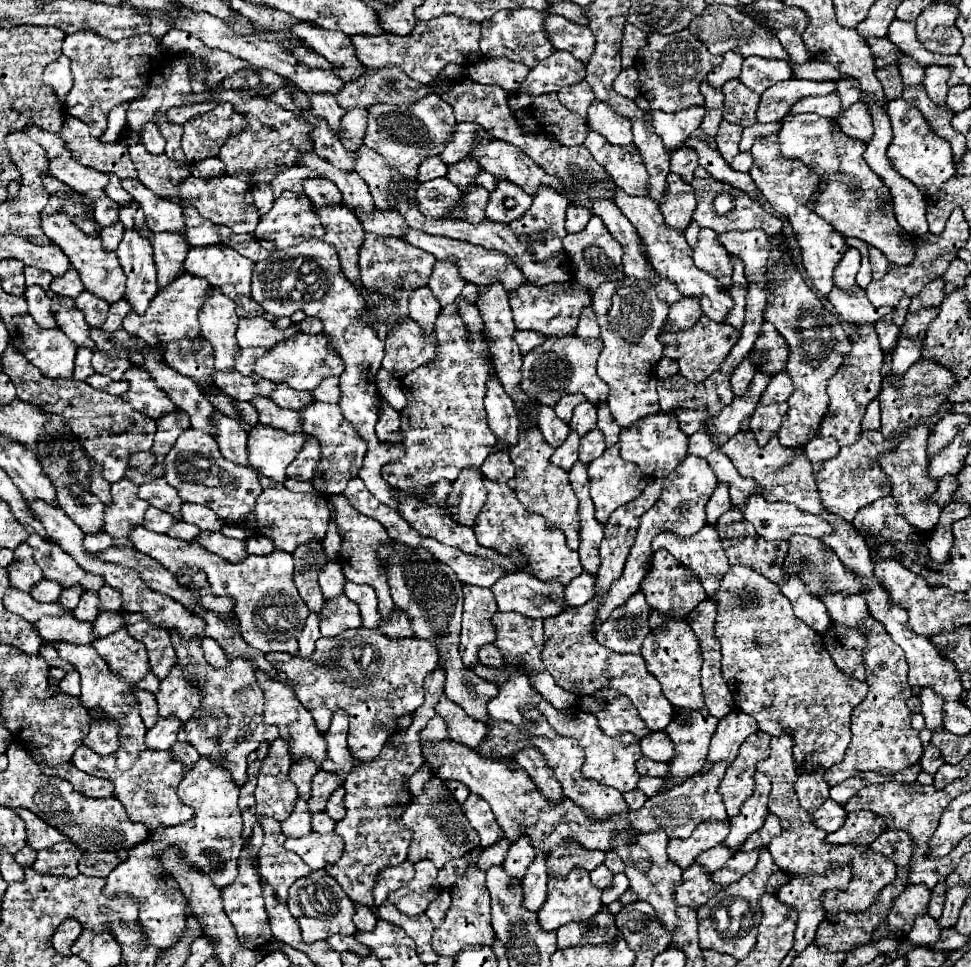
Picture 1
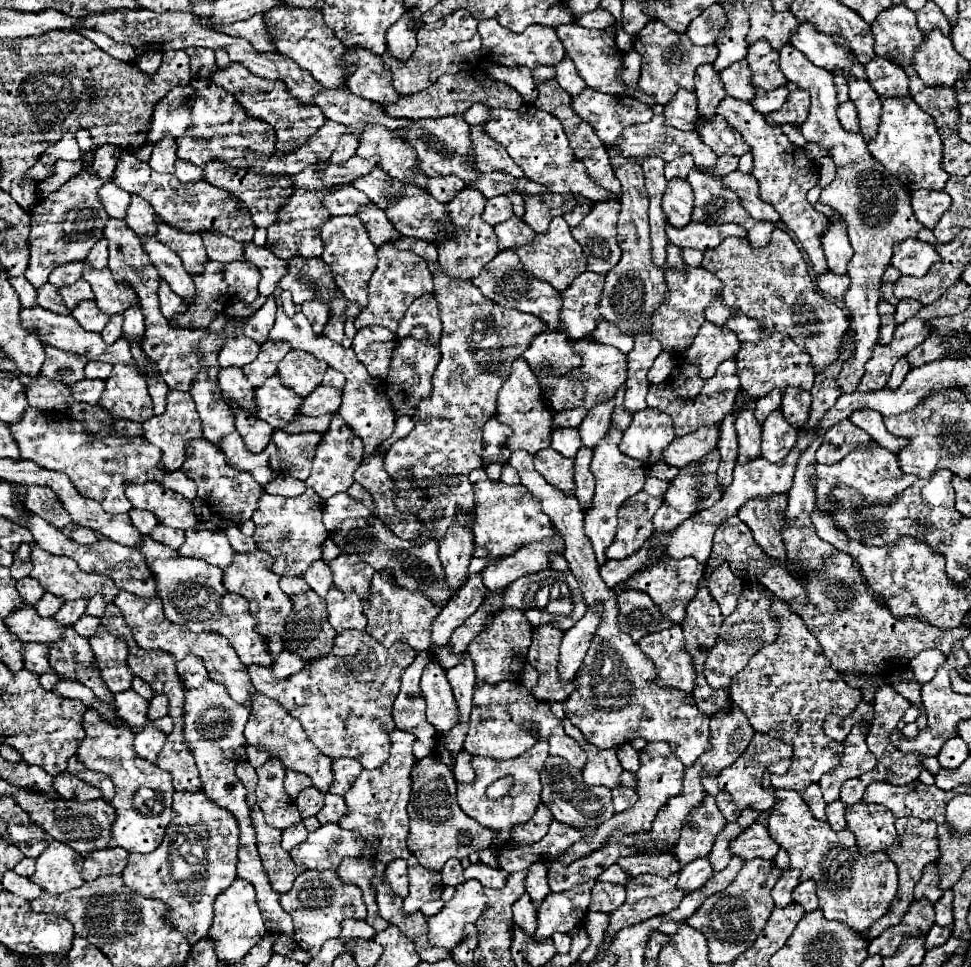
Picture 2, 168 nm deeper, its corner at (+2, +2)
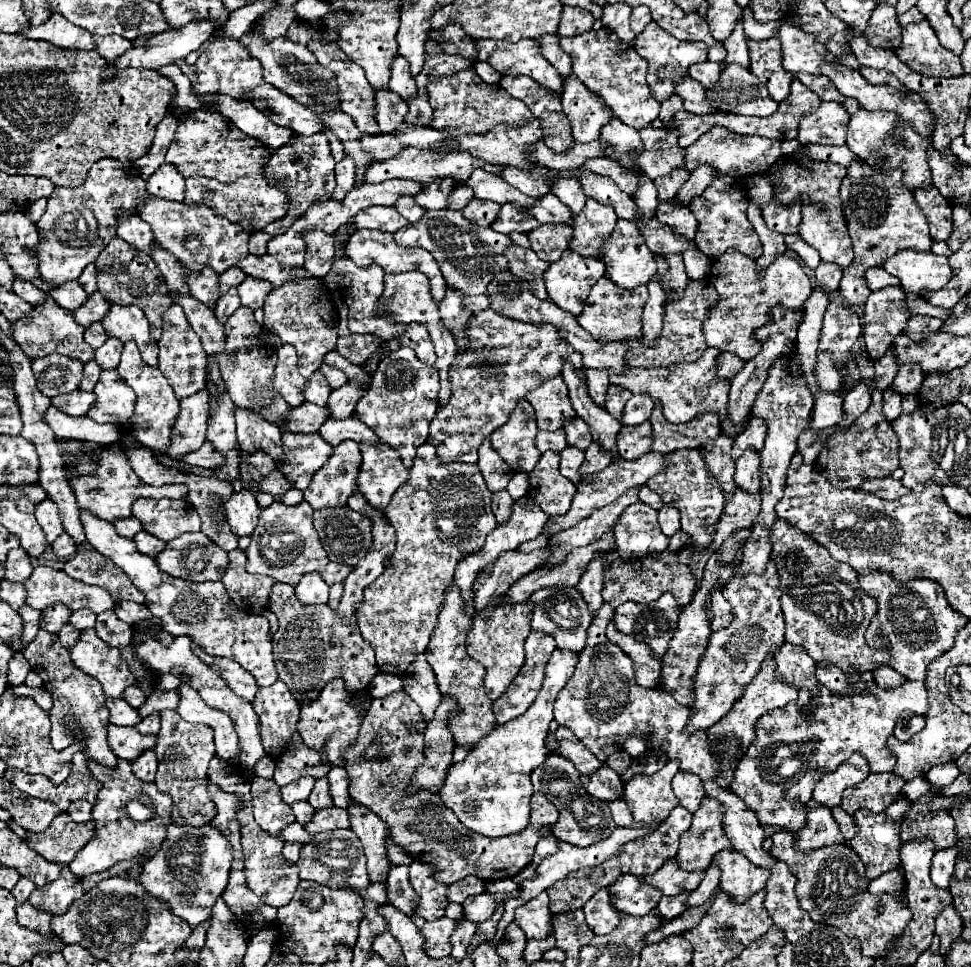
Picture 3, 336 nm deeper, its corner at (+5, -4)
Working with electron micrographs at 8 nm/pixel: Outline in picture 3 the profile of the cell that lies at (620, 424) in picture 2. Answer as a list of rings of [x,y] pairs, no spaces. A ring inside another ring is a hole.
[[[610,384],[608,392],[606,392],[606,410],[620,420],[620,414],[624,410],[624,404],[628,402],[628,398],[632,396],[630,390],[624,390],[622,386],[616,386],[616,384]]]

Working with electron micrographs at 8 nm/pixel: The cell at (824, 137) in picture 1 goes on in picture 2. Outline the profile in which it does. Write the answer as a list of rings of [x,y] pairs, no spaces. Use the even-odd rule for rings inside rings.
[[[917,238],[903,240],[895,246],[891,264],[901,272],[909,276],[923,276],[931,264],[939,260],[939,254],[935,248],[927,242],[921,242]]]

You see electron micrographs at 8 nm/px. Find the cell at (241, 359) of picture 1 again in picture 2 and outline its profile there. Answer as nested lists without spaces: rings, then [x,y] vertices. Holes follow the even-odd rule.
[[[265,342],[265,344],[261,344],[257,360],[253,360],[251,364],[247,364],[243,368],[243,374],[249,380],[249,384],[261,386],[261,382],[265,382],[265,378],[275,374],[277,364],[291,349],[289,346],[285,346],[283,342]]]

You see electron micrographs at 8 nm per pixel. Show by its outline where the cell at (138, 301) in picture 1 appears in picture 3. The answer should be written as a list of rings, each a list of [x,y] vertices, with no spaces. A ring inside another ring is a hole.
[[[124,344],[122,360],[120,360],[120,366],[116,368],[116,372],[138,396],[134,414],[130,416],[128,424],[124,426],[124,432],[130,434],[138,444],[150,448],[152,452],[166,452],[170,446],[174,422],[176,422],[178,412],[180,412],[180,402],[174,396],[170,384],[166,382],[162,372],[158,372],[156,368],[146,368],[146,364],[142,364],[142,358],[140,358],[136,344]]]

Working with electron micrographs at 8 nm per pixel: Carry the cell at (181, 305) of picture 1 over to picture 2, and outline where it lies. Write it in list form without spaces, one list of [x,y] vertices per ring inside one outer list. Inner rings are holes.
[[[209,260],[203,264],[201,274],[191,274],[191,280],[195,284],[195,298],[193,302],[185,302],[187,310],[183,314],[173,316],[175,328],[207,328],[221,314],[229,300],[227,286],[221,278],[221,266],[223,264]]]

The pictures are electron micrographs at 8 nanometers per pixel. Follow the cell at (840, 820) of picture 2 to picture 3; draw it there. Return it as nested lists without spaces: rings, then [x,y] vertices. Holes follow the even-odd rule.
[[[840,806],[832,808],[832,816],[834,816],[834,820],[838,822],[838,826],[840,826],[840,830],[842,830],[844,838],[846,838],[846,840],[852,840],[852,838],[856,836],[856,832],[858,832],[858,828],[856,828],[856,824],[854,824],[852,816],[848,816],[846,812],[842,812],[842,808],[840,808]]]

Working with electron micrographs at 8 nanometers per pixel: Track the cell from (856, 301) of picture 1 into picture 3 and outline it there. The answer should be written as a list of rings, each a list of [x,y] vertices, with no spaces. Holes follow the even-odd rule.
[[[820,262],[820,266],[816,268],[816,278],[820,282],[820,286],[828,292],[834,292],[840,284],[842,278],[842,268],[838,264],[830,264],[830,262]]]

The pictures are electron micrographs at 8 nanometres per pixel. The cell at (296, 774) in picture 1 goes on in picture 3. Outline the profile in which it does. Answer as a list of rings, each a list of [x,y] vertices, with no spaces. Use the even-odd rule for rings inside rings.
[[[302,776],[296,782],[282,786],[282,800],[286,804],[294,804],[298,800],[308,800],[312,786],[314,786],[314,780],[310,780],[310,776]]]

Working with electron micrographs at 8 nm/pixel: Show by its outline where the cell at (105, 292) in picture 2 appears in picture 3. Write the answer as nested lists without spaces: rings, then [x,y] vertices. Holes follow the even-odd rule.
[[[112,306],[102,326],[108,336],[118,338],[122,342],[134,340],[144,364],[158,368],[158,346],[152,346],[152,338],[148,332],[148,318],[138,306]]]

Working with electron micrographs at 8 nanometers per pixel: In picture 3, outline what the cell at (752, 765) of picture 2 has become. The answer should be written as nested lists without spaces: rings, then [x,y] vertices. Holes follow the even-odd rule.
[[[858,682],[858,684],[854,684],[854,688],[858,688],[866,694],[832,694],[826,686],[820,686],[818,696],[812,696],[810,690],[802,690],[798,696],[798,702],[790,702],[786,708],[774,710],[756,722],[756,738],[748,746],[746,756],[740,760],[736,774],[734,774],[734,782],[730,786],[732,786],[732,792],[746,802],[748,810],[752,810],[758,816],[762,826],[764,824],[780,826],[790,832],[798,832],[800,828],[804,828],[806,804],[802,804],[802,802],[796,804],[796,802],[786,800],[786,790],[792,784],[796,784],[806,772],[822,770],[822,772],[830,774],[842,762],[846,762],[854,752],[860,752],[866,758],[870,772],[892,772],[894,770],[896,756],[886,748],[886,742],[894,734],[896,718],[902,712],[912,710],[914,714],[920,714],[923,717],[928,714],[926,688],[924,688],[924,684],[914,684],[914,682],[904,682],[896,688],[882,688],[876,682],[874,684]],[[804,712],[808,712],[806,718],[802,716]]]

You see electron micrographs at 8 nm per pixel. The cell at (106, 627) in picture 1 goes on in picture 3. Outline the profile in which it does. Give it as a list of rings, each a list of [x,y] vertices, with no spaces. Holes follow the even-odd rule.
[[[64,624],[64,626],[60,628],[60,632],[58,632],[60,644],[66,646],[66,648],[72,648],[72,646],[76,644],[76,640],[78,640],[78,634],[80,634],[80,632],[78,632],[72,624]]]

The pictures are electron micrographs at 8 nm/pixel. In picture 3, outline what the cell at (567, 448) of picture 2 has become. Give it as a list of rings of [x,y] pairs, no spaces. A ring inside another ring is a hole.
[[[566,446],[560,452],[560,472],[562,472],[562,476],[566,476],[570,482],[578,484],[582,480],[582,474],[580,474],[582,462],[584,462],[584,452],[578,450],[578,448]]]

